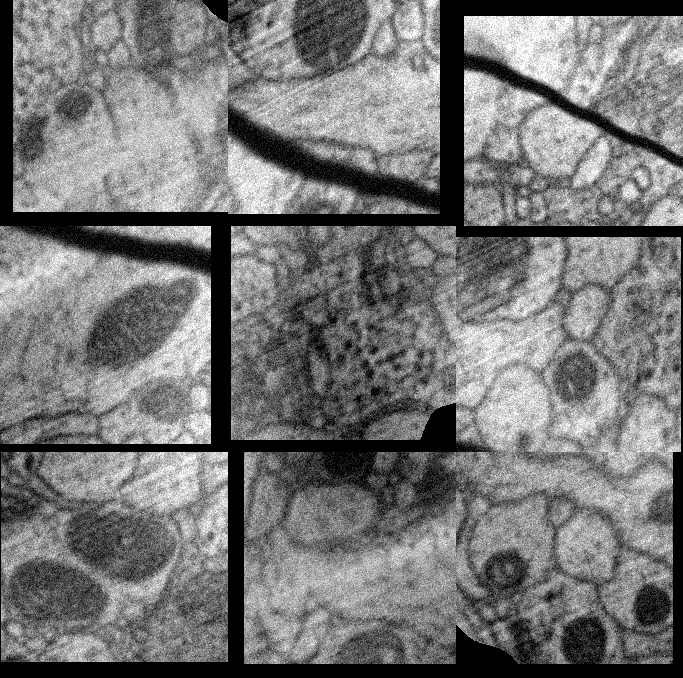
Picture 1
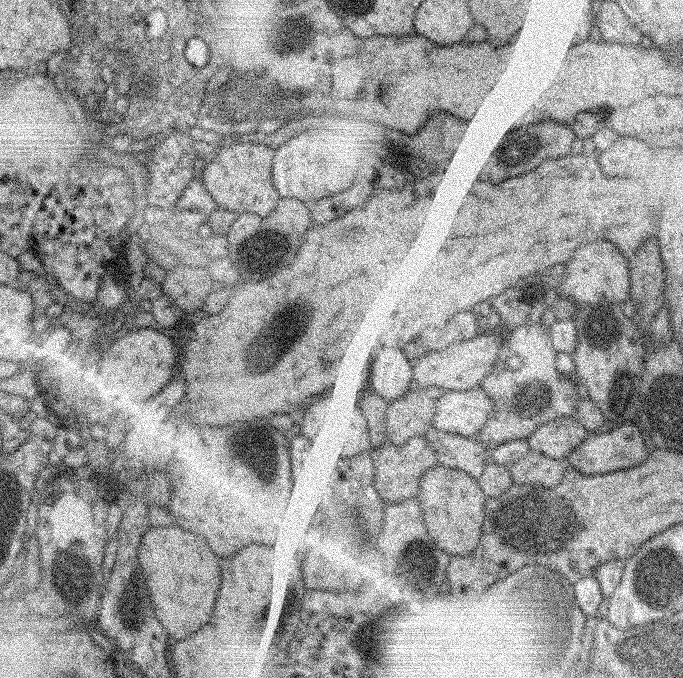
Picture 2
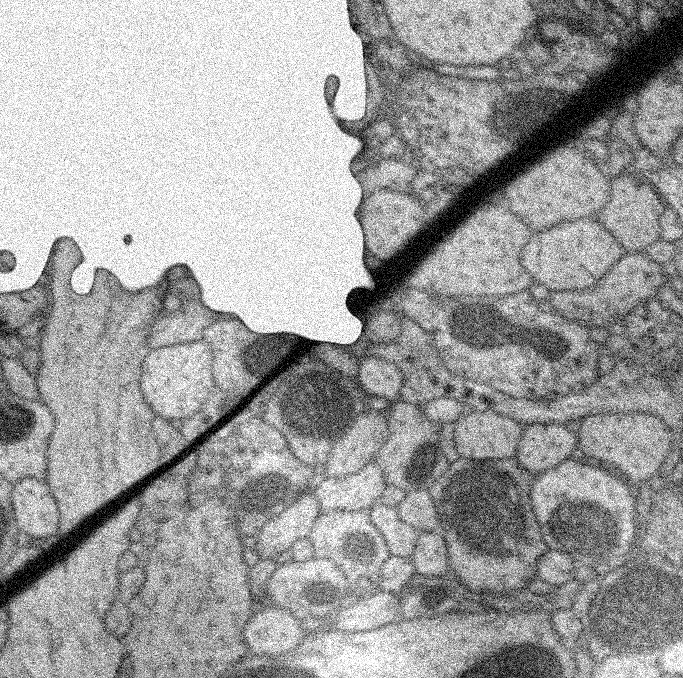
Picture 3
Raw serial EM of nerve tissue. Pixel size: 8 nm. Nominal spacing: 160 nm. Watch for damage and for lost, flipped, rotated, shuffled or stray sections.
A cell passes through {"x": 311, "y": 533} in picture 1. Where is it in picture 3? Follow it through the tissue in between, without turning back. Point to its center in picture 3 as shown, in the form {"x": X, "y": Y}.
{"x": 273, "y": 630}

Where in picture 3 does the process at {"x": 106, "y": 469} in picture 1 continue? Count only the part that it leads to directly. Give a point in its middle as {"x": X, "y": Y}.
{"x": 177, "y": 375}

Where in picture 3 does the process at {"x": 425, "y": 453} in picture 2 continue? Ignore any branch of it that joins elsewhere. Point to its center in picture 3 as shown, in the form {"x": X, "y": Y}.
{"x": 411, "y": 457}

